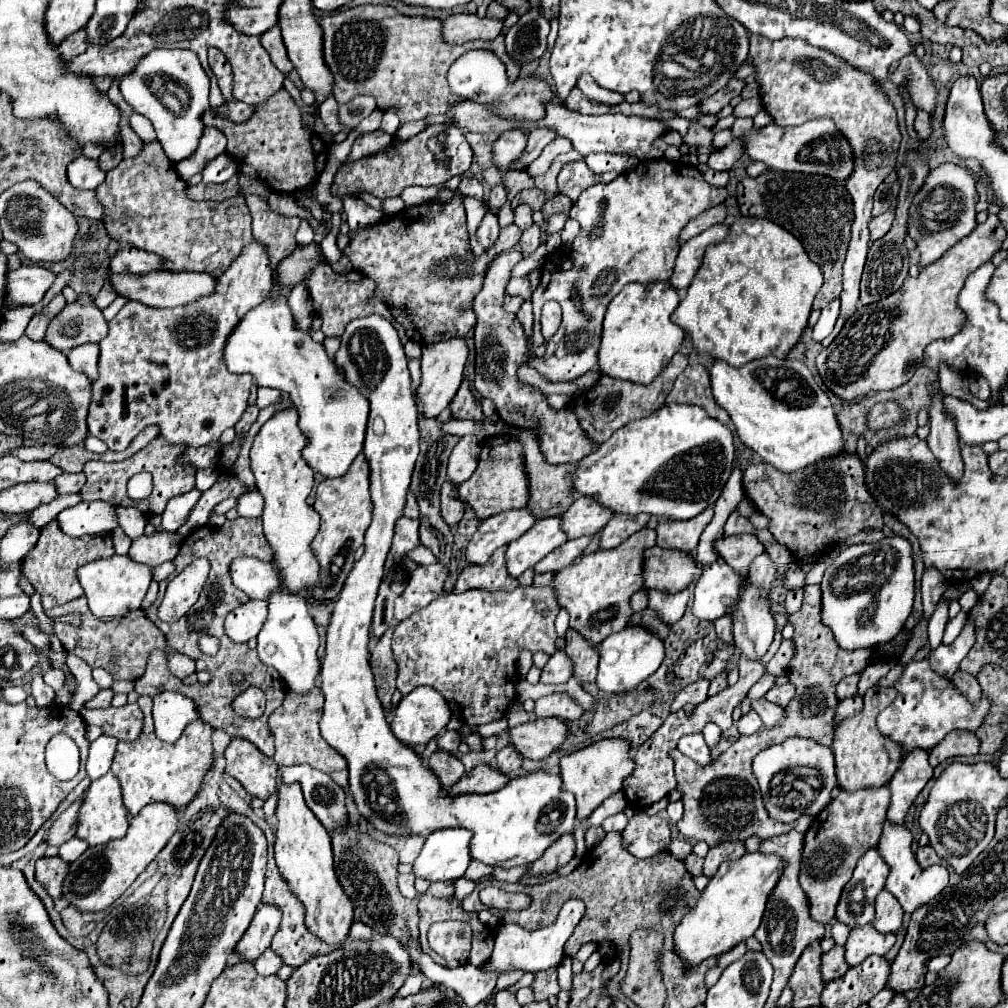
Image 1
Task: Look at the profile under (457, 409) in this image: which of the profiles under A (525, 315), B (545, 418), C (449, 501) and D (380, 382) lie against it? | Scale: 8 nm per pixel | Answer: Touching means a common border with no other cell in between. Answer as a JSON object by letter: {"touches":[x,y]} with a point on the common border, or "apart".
{"A":"apart","B":{"touches":[474,390]},"C":"apart","D":"apart"}

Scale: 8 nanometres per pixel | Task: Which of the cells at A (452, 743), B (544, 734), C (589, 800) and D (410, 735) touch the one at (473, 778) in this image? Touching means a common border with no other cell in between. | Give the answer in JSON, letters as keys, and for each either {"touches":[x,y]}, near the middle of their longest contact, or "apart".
{"A":"apart","B":"apart","C":"apart","D":"apart"}

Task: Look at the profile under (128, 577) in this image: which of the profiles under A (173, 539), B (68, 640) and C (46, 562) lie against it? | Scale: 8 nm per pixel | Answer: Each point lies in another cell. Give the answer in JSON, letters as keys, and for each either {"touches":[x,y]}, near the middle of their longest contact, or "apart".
{"A":{"touches":[140,562]},"B":{"touches":[107,619]},"C":{"touches":[86,564]}}

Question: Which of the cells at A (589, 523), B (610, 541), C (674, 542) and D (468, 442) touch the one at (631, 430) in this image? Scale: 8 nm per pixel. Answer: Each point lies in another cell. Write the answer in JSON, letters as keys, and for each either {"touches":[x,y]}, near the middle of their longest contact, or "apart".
{"A":{"touches":[598,501]},"B":{"touches":[633,515]},"C":{"touches":[687,519]},"D":"apart"}

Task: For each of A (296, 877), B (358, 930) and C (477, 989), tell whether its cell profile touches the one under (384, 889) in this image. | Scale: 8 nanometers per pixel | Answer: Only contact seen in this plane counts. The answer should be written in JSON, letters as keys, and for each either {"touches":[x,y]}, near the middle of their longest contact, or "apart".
{"A":{"touches":[338,880]},"B":{"touches":[365,924]},"C":{"touches":[410,937]}}

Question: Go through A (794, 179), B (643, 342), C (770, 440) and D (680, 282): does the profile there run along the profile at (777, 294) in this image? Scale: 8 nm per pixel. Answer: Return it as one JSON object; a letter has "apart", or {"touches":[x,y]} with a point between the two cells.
{"A":{"touches":[800,243]},"B":{"touches":[673,311]},"C":{"touches":[748,362]},"D":{"touches":[703,257]}}

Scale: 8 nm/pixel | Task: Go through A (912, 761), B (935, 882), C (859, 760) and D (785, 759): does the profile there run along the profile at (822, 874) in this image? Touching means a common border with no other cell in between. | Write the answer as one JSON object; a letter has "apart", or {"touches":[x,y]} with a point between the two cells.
{"A":{"touches":[889,801]},"B":{"touches":[881,833]},"C":{"touches":[864,788]},"D":{"touches":[823,809]}}

